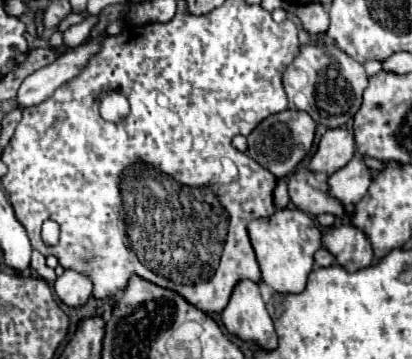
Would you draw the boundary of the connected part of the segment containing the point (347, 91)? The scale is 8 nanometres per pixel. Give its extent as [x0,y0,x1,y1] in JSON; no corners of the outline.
[283,45,369,129]

